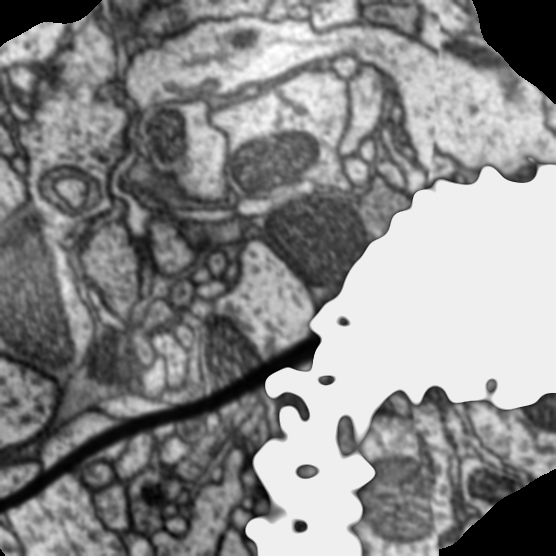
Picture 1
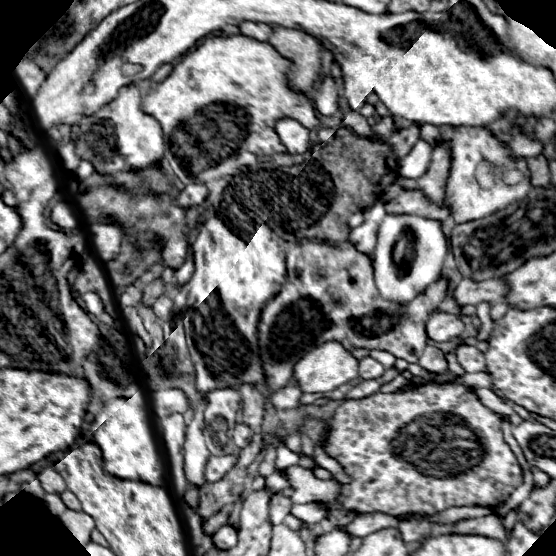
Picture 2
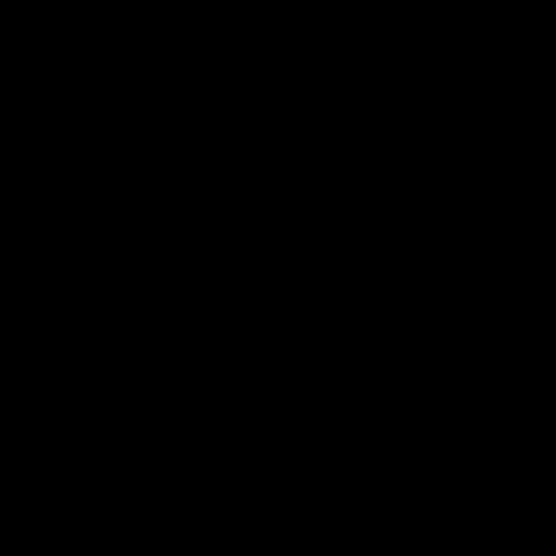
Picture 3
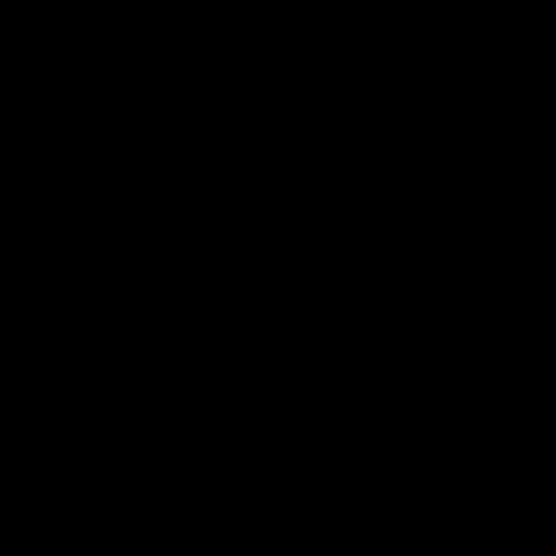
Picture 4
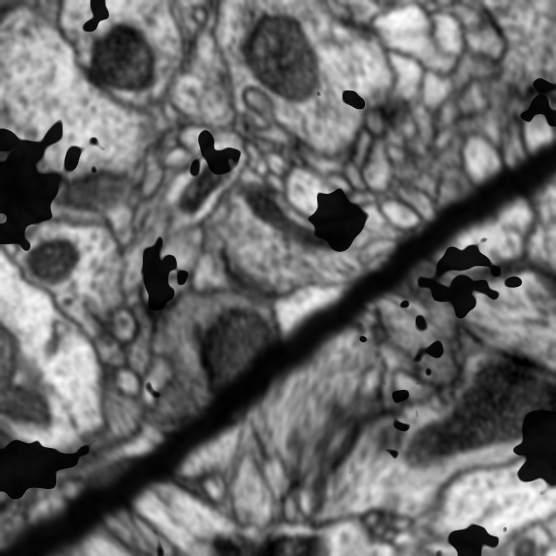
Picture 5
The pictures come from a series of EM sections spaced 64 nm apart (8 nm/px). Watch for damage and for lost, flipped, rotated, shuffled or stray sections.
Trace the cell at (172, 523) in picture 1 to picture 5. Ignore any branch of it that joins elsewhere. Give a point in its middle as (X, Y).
(481, 165)

